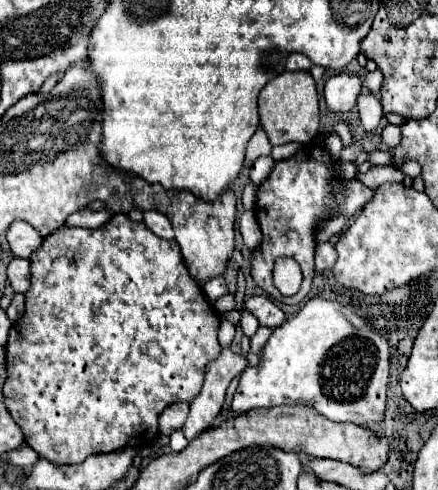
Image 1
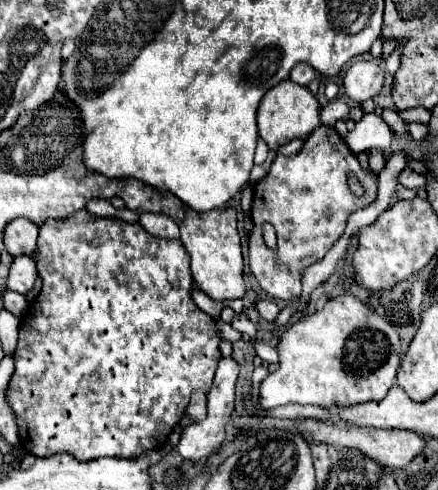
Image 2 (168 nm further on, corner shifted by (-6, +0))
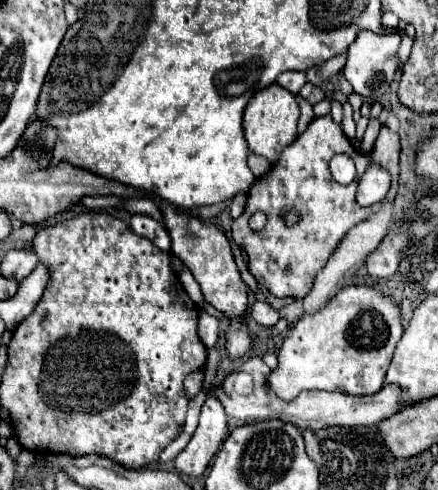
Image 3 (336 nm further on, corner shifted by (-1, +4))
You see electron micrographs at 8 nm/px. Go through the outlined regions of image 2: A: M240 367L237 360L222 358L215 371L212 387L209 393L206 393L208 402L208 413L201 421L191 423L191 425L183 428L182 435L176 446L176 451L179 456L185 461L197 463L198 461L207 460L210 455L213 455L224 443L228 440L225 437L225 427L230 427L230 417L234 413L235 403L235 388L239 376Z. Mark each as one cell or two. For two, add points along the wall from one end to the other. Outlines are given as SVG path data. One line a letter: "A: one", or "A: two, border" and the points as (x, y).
A: one

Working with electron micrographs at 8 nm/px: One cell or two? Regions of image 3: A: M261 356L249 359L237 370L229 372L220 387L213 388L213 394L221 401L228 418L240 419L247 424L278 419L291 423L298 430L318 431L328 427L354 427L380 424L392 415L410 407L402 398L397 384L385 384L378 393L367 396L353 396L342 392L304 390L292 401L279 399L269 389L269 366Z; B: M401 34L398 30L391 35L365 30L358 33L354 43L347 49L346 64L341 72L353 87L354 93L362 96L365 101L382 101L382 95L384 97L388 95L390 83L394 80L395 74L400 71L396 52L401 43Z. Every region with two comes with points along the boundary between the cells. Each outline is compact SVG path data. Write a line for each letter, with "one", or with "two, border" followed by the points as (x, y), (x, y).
A: one
B: one

